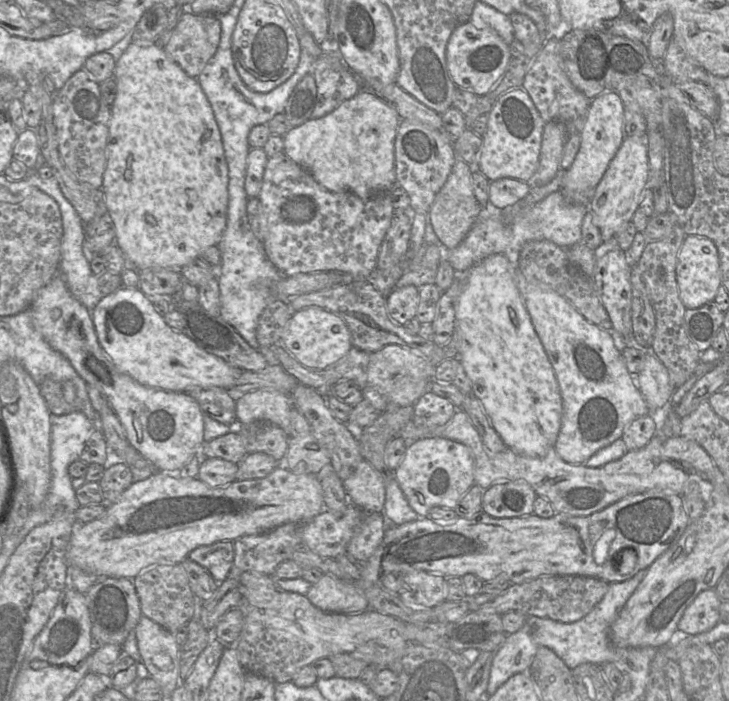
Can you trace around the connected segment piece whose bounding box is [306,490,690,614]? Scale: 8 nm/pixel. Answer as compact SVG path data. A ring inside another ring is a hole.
M648 490L643 493L628 495L619 501L589 516L571 516L555 513L551 518L541 518L535 514L512 518L494 518L481 511L474 518L457 517L453 522L441 523L425 517L422 520L410 521L401 525L389 525L380 545L372 556L362 564L360 578L356 581L339 580L328 574L307 592L308 600L324 612L352 614L369 609L365 591L380 586L384 576L391 572L409 573L426 571L448 577L462 577L474 574L484 583L495 578L507 579L511 585L520 584L540 576L579 575L595 577L606 582L623 582L639 571L647 569L659 556L677 542L685 531L690 520L686 514L682 496L665 490ZM625 549L636 553L633 570L621 574L617 570L617 560L622 563Z

